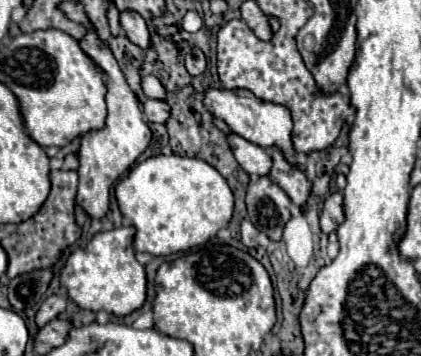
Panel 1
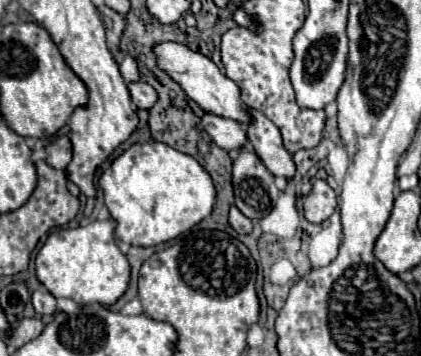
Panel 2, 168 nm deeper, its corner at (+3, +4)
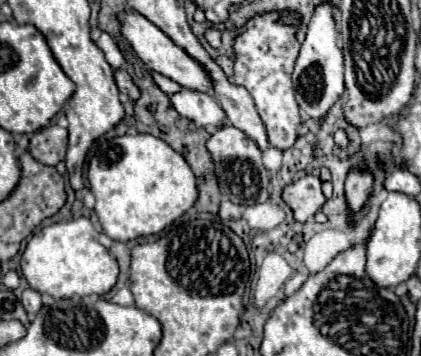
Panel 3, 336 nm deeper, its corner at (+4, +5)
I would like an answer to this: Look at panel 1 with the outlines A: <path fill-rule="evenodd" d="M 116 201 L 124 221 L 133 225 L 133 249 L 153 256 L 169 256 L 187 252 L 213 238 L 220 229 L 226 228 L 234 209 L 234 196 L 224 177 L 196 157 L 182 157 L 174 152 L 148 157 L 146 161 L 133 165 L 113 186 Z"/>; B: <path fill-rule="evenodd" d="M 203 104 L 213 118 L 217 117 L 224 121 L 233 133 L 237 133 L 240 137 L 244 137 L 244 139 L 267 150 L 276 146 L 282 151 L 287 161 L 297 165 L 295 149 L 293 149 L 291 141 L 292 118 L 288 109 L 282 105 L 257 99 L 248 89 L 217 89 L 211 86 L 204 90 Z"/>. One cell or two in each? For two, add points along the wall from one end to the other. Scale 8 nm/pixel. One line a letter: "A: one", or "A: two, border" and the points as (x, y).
A: one
B: one

